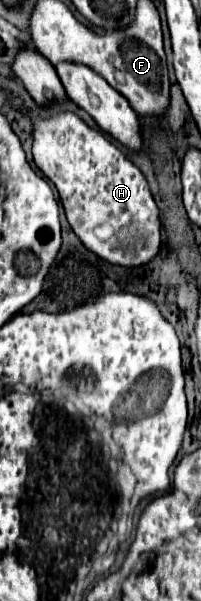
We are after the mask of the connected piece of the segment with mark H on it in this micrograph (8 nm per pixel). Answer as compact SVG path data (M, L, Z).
M64 112L54 118L34 120L34 144L32 154L36 166L54 182L60 202L64 206L66 218L74 230L74 234L82 240L82 244L104 258L110 264L118 266L144 266L148 264L160 250L160 220L158 206L148 190L148 182L144 174L100 132L92 130L86 122L82 122L76 114Z

